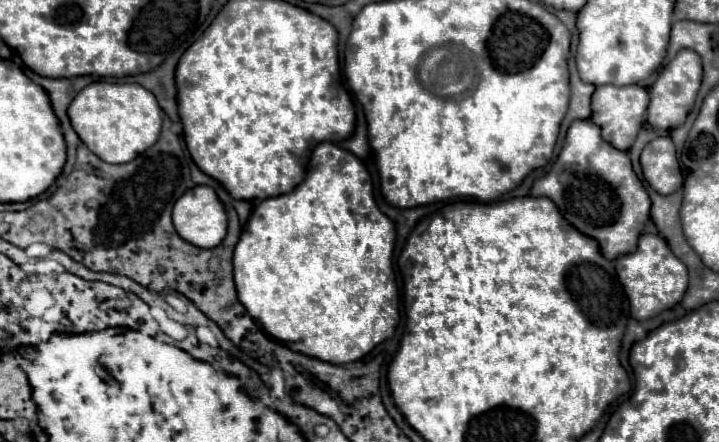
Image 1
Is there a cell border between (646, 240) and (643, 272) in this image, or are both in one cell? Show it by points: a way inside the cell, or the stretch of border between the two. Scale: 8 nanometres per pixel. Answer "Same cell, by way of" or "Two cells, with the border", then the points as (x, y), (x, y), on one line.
Same cell, by way of (646, 263)

